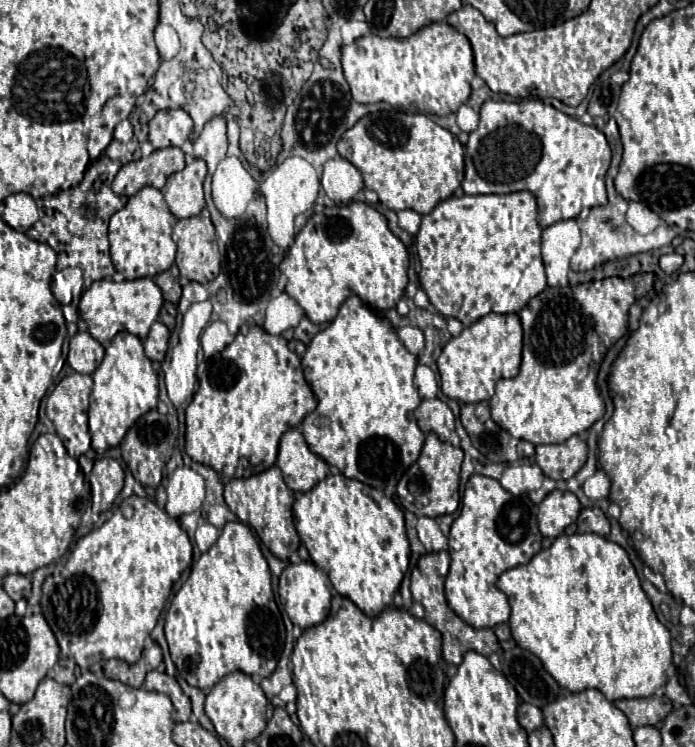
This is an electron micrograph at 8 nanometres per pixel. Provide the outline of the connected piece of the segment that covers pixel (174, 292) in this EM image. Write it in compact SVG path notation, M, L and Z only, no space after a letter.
M176 267L160 273L156 279L156 285L160 285L162 293L164 293L164 299L170 301L172 305L178 305L180 301L180 295L182 295L182 289L180 289L180 281L178 281L178 271Z

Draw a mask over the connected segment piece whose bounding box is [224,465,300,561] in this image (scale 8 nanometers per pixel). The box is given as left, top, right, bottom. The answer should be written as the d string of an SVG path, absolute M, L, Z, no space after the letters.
M276 465L258 475L248 477L248 479L230 479L224 485L224 499L230 507L230 511L236 513L240 521L244 521L248 527L252 527L256 531L256 535L274 553L274 557L286 561L290 557L290 553L294 553L298 549L300 537L296 533L294 515L292 515L294 491L288 489L288 485L282 479L282 473Z

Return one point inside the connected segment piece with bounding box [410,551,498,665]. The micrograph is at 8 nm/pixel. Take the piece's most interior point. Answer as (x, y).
(428, 576)

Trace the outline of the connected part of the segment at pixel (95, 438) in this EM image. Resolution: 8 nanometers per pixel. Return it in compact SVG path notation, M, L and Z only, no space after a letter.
M118 333L106 347L106 355L100 367L92 373L94 389L90 395L88 423L92 435L92 449L104 453L118 447L126 431L134 425L138 417L148 413L158 403L158 377L154 373L152 361L144 355L144 347L136 335Z

